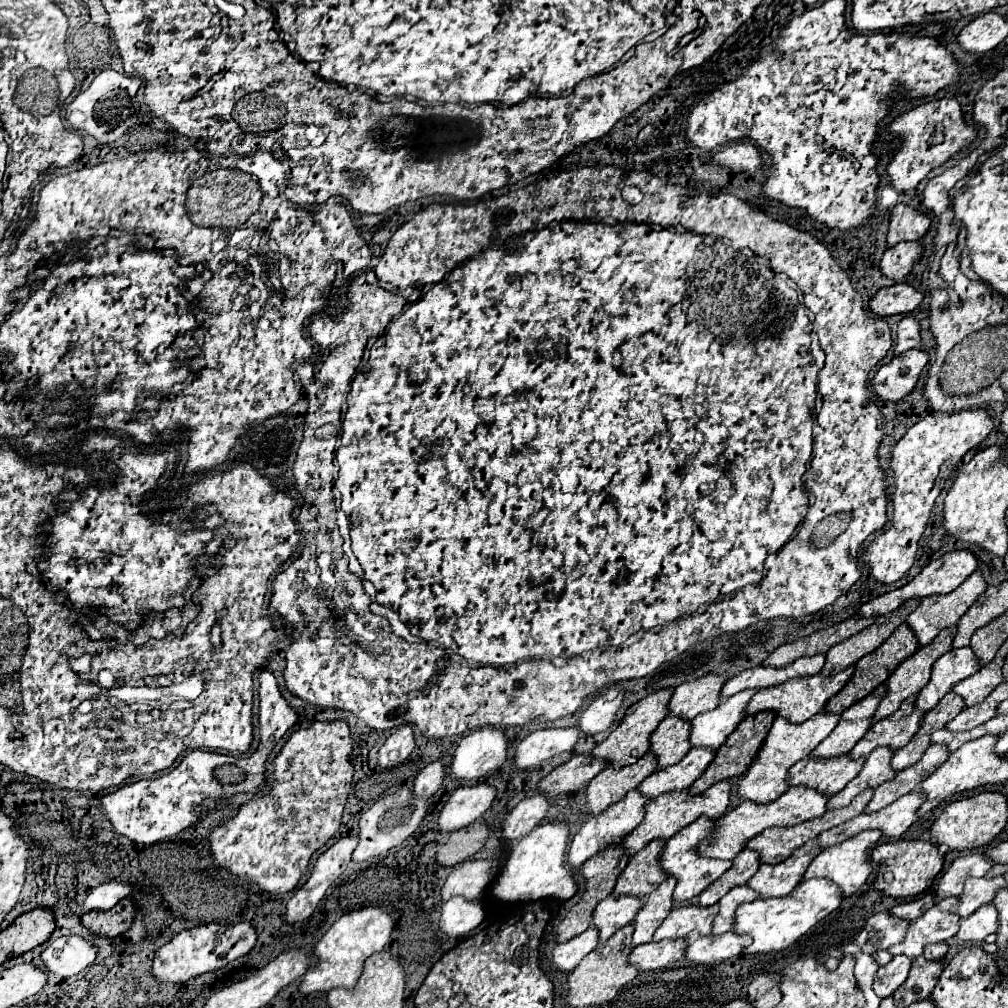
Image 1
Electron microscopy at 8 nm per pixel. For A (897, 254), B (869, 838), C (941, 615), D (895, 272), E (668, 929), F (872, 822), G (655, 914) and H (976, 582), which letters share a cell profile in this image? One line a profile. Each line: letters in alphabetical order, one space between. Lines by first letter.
A D
B
C H
E
F
G

